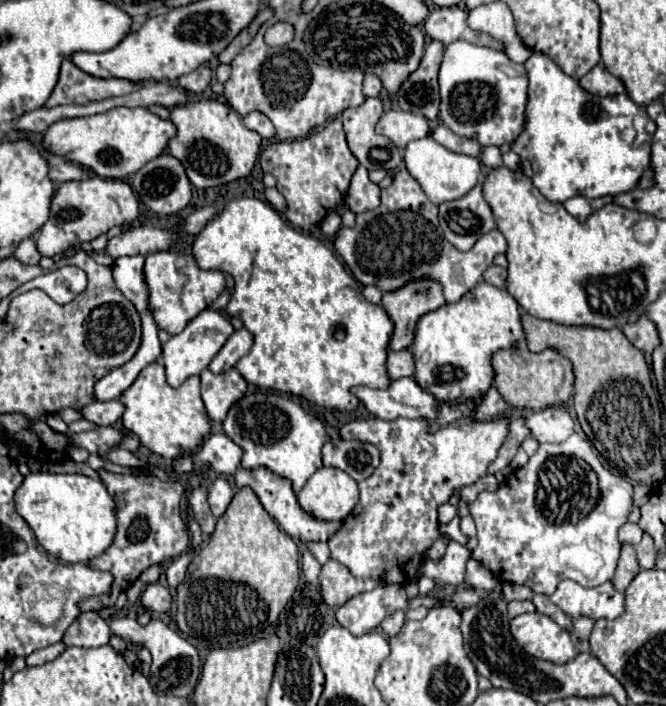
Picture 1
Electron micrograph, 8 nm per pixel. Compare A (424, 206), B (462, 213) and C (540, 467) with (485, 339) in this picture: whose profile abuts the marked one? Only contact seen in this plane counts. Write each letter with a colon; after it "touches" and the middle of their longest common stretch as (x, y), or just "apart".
A: touches (465, 293)
B: apart
C: apart

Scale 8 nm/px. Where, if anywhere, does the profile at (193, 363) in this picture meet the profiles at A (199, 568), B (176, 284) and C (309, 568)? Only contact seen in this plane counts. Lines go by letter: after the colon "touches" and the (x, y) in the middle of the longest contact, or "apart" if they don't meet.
A: apart
B: touches (191, 320)
C: apart

